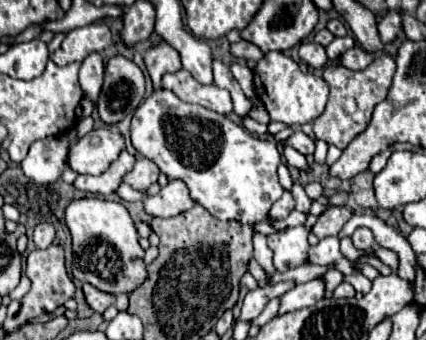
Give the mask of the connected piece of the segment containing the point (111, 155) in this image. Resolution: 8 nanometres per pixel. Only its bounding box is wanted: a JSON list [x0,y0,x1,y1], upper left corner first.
[67,128,125,174]

